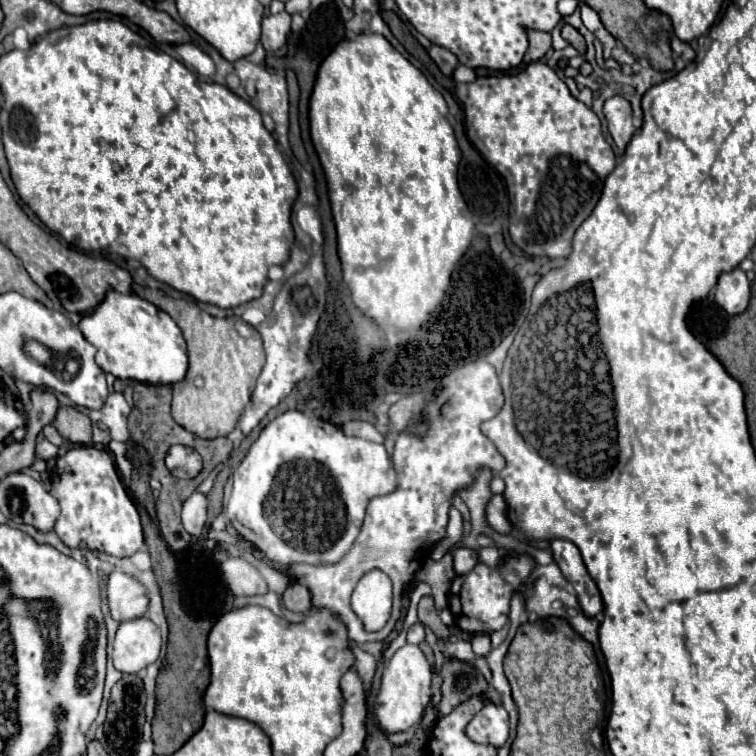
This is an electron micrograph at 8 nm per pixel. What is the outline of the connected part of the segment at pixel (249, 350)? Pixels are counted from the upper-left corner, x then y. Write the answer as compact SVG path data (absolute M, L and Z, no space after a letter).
M133 284L133 290L149 298L157 308L167 312L175 324L181 328L187 350L189 350L189 370L181 382L173 384L173 402L171 402L171 416L173 420L183 426L187 432L199 438L219 438L233 432L237 420L247 406L253 390L255 380L265 364L263 342L259 334L249 338L239 336L235 330L235 318L215 318L203 312L195 302L189 300L175 300L163 292L155 292L143 286Z

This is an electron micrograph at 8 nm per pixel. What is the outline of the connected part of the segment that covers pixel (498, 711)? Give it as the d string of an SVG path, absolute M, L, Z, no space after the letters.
M485 706L479 710L465 728L467 738L477 744L491 744L497 750L507 742L509 714L503 706Z

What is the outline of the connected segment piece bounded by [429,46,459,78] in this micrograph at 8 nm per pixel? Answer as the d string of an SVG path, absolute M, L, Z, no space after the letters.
M431 46L429 48L429 56L435 60L435 64L441 68L441 72L445 74L445 76L453 76L453 72L455 72L455 68L457 68L457 58L449 52L449 50L445 50L445 48L441 48L441 46Z

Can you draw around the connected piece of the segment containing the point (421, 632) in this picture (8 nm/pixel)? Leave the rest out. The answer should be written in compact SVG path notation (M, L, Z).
M417 622L407 630L407 642L409 644L421 644L425 640L425 628Z

